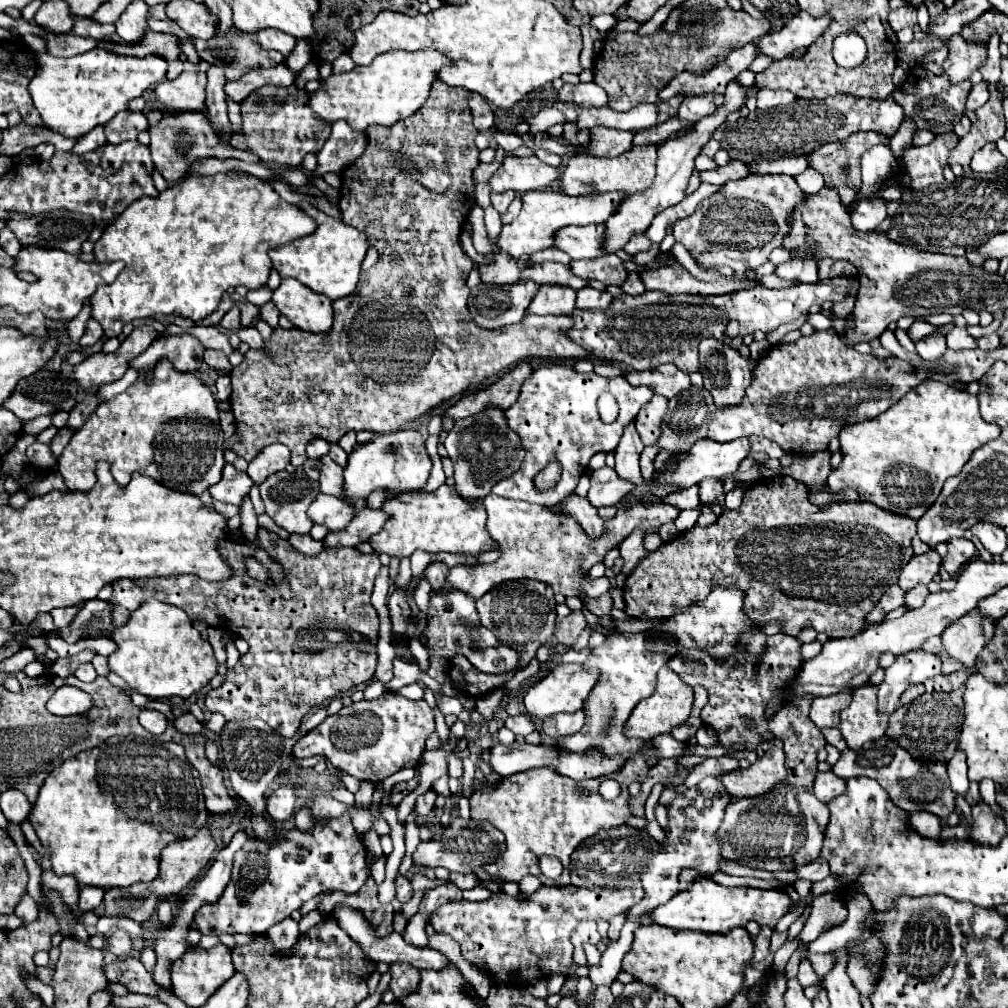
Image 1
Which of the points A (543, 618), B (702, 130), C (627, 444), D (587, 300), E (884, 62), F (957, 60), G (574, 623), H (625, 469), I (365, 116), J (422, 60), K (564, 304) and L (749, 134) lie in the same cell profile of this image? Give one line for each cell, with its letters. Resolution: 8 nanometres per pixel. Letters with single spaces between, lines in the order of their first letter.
A
B
C H
D
E
F
G
I J
K
L

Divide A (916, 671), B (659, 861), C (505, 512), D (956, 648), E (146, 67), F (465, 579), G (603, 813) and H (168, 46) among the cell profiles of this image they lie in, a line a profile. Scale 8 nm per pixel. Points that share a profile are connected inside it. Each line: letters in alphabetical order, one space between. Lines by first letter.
A
B
C F
D
E
G
H

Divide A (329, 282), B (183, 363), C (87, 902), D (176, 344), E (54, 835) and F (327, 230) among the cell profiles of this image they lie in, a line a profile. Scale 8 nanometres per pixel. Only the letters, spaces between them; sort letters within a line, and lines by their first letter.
A F
B D
C
E

